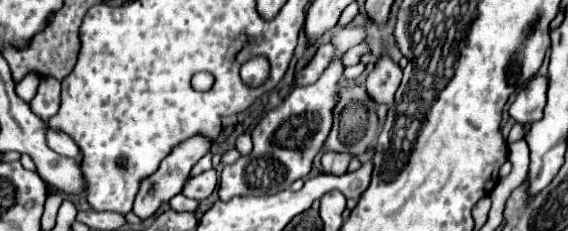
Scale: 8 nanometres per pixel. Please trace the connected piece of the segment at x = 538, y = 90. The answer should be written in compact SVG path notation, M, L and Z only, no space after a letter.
M534 75L528 85L516 95L516 101L510 105L510 117L518 123L532 123L542 119L542 109L546 105L548 77Z

